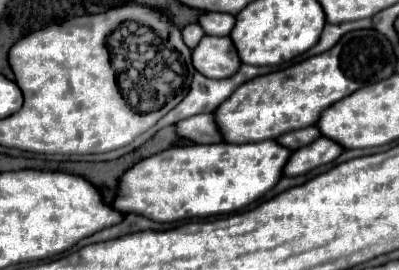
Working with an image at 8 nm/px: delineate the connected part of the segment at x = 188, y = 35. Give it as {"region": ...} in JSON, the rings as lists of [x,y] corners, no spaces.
{"region":[[[190,24],[190,26],[186,26],[186,28],[182,30],[182,36],[184,36],[186,46],[192,50],[194,46],[198,46],[198,42],[200,42],[206,34],[204,34],[202,26],[198,26],[198,24]]]}

